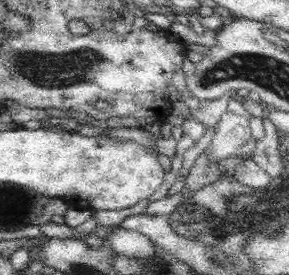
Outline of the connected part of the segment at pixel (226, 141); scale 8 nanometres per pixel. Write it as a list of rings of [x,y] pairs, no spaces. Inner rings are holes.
[[[228,108],[216,123],[215,135],[207,150],[209,163],[218,165],[220,161],[231,158],[251,138],[247,117],[233,113]]]

